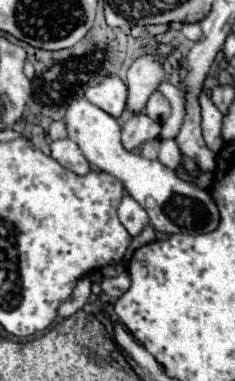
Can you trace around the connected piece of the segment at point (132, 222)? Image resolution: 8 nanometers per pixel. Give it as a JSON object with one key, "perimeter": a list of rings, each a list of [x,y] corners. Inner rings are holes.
{"perimeter":[[[125,195],[121,205],[119,205],[119,219],[131,237],[139,235],[143,231],[143,227],[149,225],[147,211],[129,195]]]}

